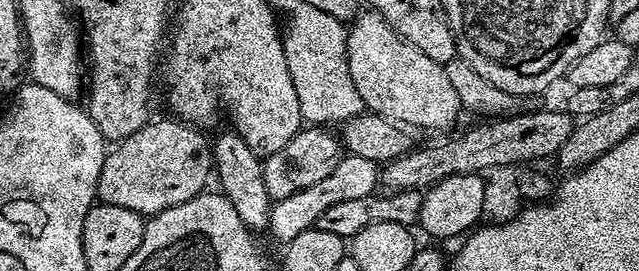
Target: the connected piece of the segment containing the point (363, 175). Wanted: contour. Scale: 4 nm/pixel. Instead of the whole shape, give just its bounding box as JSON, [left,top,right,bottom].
[269,155,379,243]

